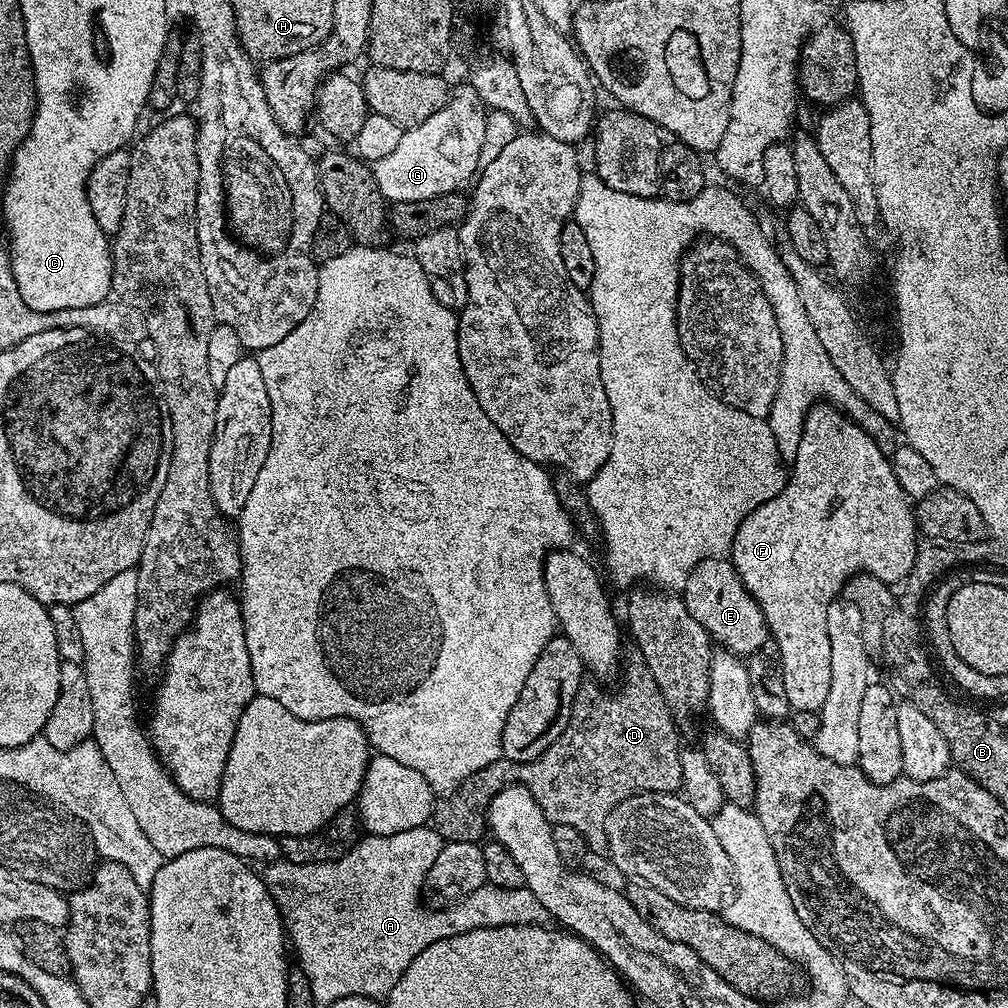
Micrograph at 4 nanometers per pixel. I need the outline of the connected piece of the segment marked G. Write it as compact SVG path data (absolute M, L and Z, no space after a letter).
M466 90L457 96L455 93L442 110L430 114L418 127L405 128L398 147L386 154L386 158L375 160L370 168L385 201L418 202L463 189L463 184L471 181L480 168L479 152L486 135L486 122L481 100L474 91Z

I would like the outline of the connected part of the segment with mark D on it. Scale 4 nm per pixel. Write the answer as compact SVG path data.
M633 658L633 660L629 662L628 669L624 672L624 685L622 685L617 692L603 692L595 682L597 683L595 679L588 678L581 684L578 694L574 694L574 702L570 710L570 722L566 726L566 730L562 730L560 737L556 739L537 760L531 760L529 764L514 764L510 760L501 758L490 766L482 766L482 770L470 774L470 778L466 778L462 781L453 792L441 795L439 799L435 801L430 824L431 827L435 828L444 842L453 840L454 842L477 843L477 841L481 839L479 836L482 835L483 832L485 835L486 832L486 817L488 815L490 802L503 788L509 788L512 784L521 784L523 788L530 790L530 794L534 794L534 802L538 802L538 806L542 806L542 814L546 814L548 820L551 820L553 824L574 826L574 830L578 830L586 838L589 853L603 853L608 847L608 833L606 831L608 815L622 802L626 802L631 796L640 796L643 792L670 792L676 794L681 791L682 762L680 761L680 754L682 751L682 743L680 744L679 738L676 737L676 727L678 727L678 724L672 715L672 711L668 708L668 703L662 694L662 690L658 690L658 682L654 682L654 674L650 674L650 670L644 665L644 661L639 658Z

